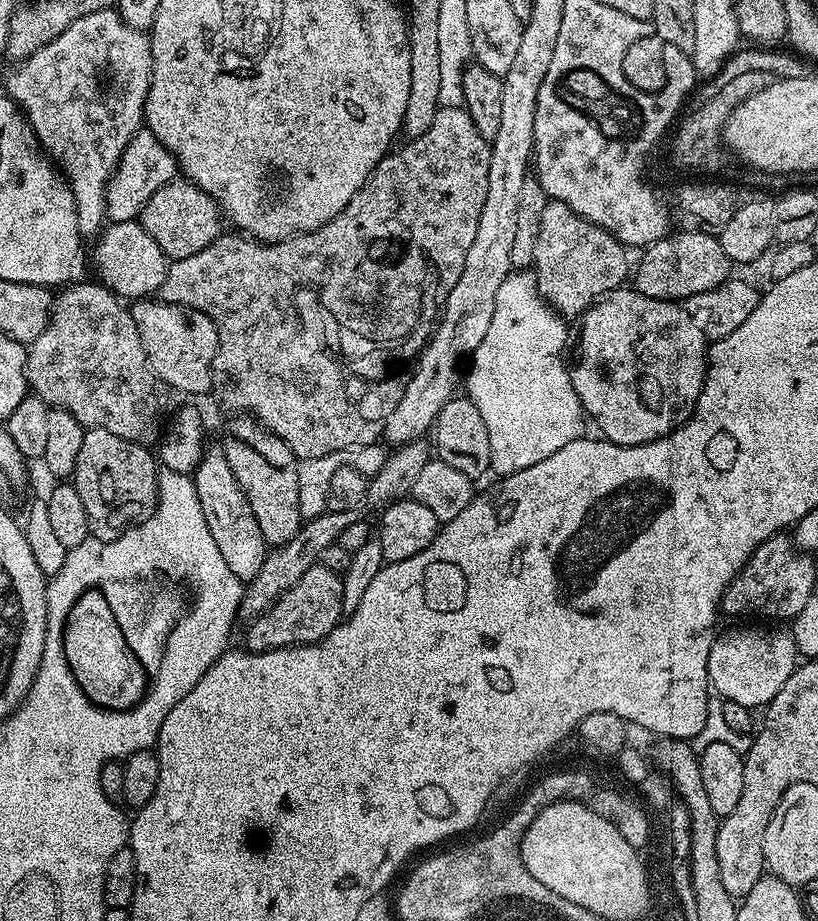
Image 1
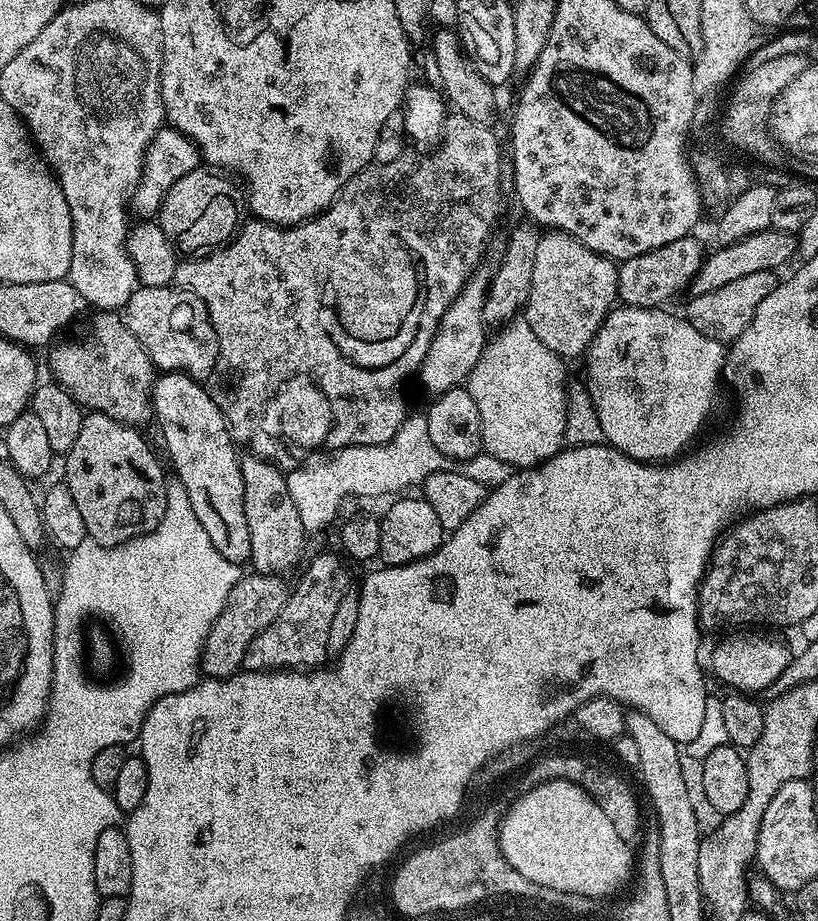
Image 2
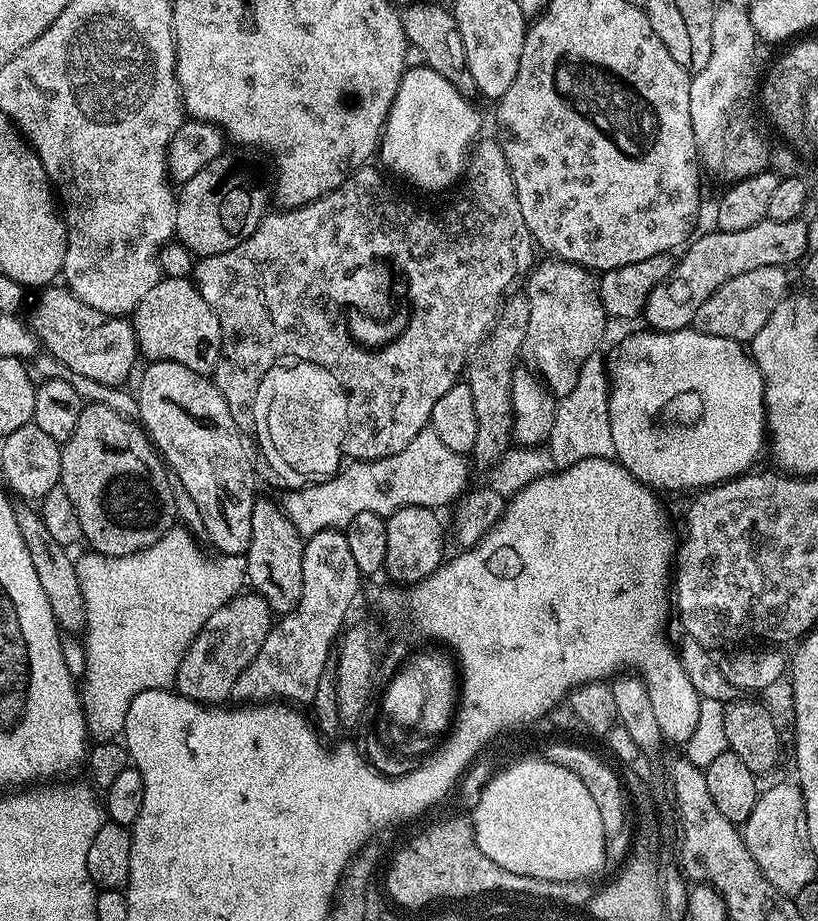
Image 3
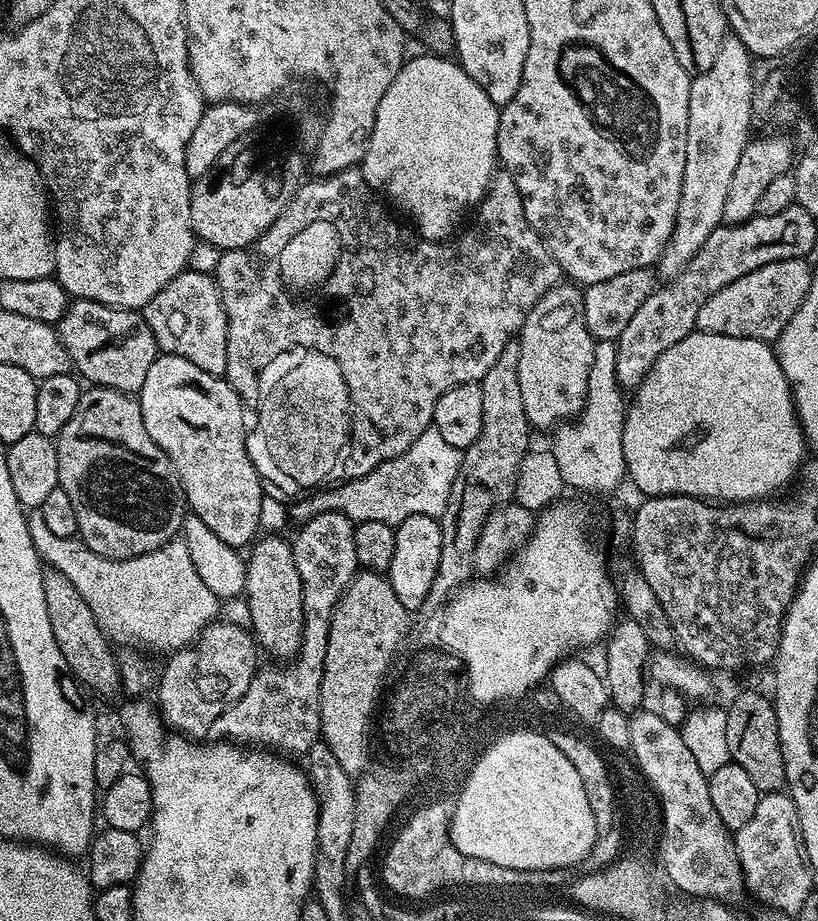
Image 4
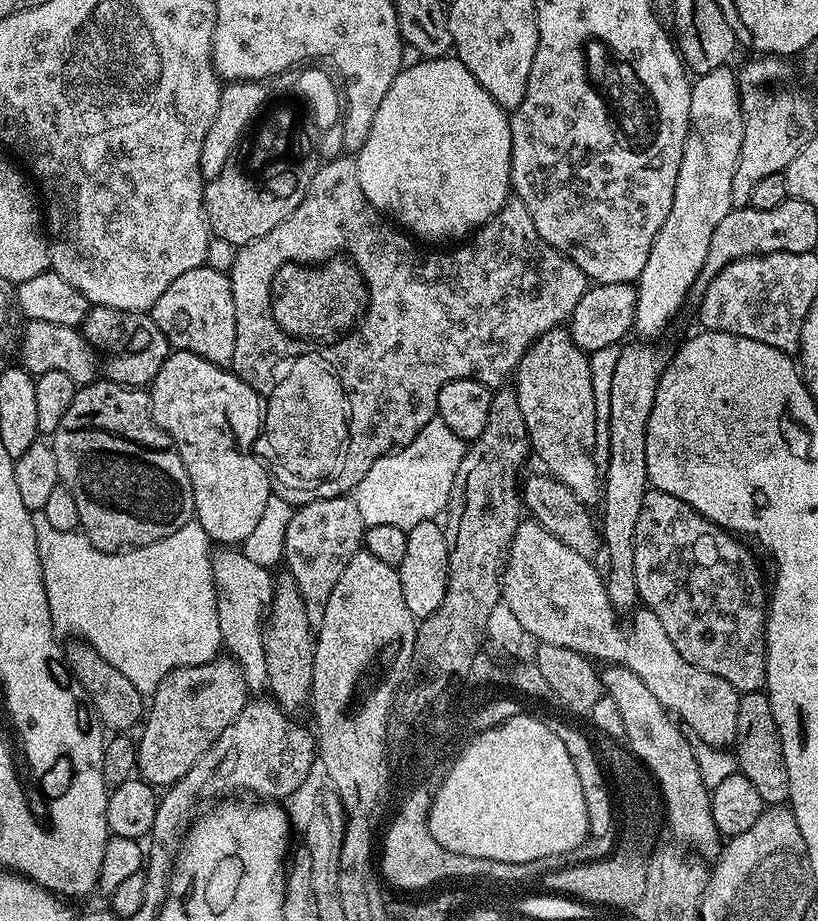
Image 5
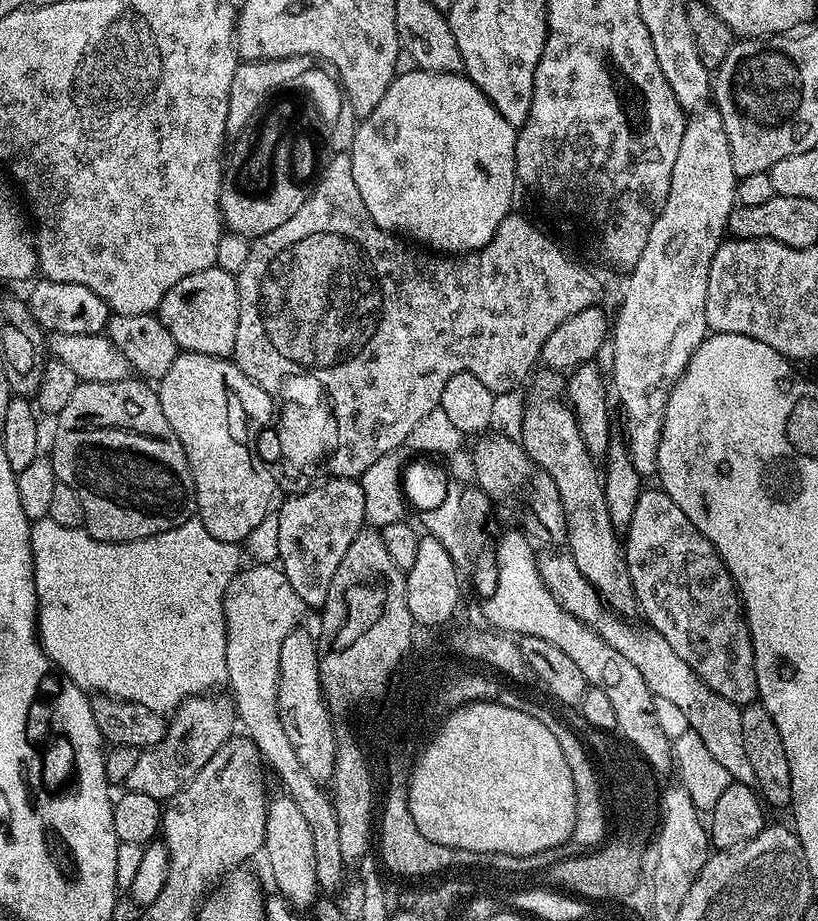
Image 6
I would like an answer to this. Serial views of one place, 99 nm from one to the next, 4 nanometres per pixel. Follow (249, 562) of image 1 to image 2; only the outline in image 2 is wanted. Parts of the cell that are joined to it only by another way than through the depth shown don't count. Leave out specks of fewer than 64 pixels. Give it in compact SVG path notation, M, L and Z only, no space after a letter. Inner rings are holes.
M166 372L157 379L152 388L152 407L155 419L160 419L160 432L164 435L164 444L168 447L168 456L176 467L175 475L180 485L190 498L190 506L194 506L194 514L198 514L198 522L202 522L202 530L210 534L210 542L214 542L214 550L222 554L230 562L241 566L247 565L252 558L250 548L250 526L246 526L246 506L244 505L244 483L240 469L241 453L236 453L238 444L232 439L227 420L212 401L207 387L189 378L184 372Z

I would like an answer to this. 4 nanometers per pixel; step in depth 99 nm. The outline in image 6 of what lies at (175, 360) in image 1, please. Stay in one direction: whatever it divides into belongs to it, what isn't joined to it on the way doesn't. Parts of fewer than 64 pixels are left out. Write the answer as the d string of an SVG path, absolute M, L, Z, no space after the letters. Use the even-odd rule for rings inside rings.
M215 266L182 278L174 290L164 295L158 309L160 321L170 330L177 349L225 358L232 356L236 336L242 330L238 326L239 313L236 277Z

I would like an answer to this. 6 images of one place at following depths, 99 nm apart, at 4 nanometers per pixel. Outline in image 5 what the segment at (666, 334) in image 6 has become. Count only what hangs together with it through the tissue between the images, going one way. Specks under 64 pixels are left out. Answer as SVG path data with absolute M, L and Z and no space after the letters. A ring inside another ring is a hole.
M725 66L718 70L710 70L710 74L705 76L696 76L692 84L692 93L690 94L690 118L688 137L684 143L682 150L682 162L678 170L678 182L674 186L674 206L670 206L670 214L666 214L666 222L662 222L662 230L658 230L658 238L654 238L654 246L650 246L650 258L646 258L646 267L642 269L639 280L636 281L634 287L636 290L636 323L634 325L635 335L640 338L654 338L659 332L664 332L668 328L668 323L675 318L680 312L680 307L692 296L692 287L694 282L700 276L702 266L706 262L706 254L710 250L710 238L714 238L714 230L718 226L718 222L722 222L722 218L726 218L726 214L732 211L732 199L730 198L730 182L734 182L734 170L738 166L738 158L742 150L742 126L744 125L744 115L740 113L740 91L736 85L738 76L735 71L731 72L731 67Z

